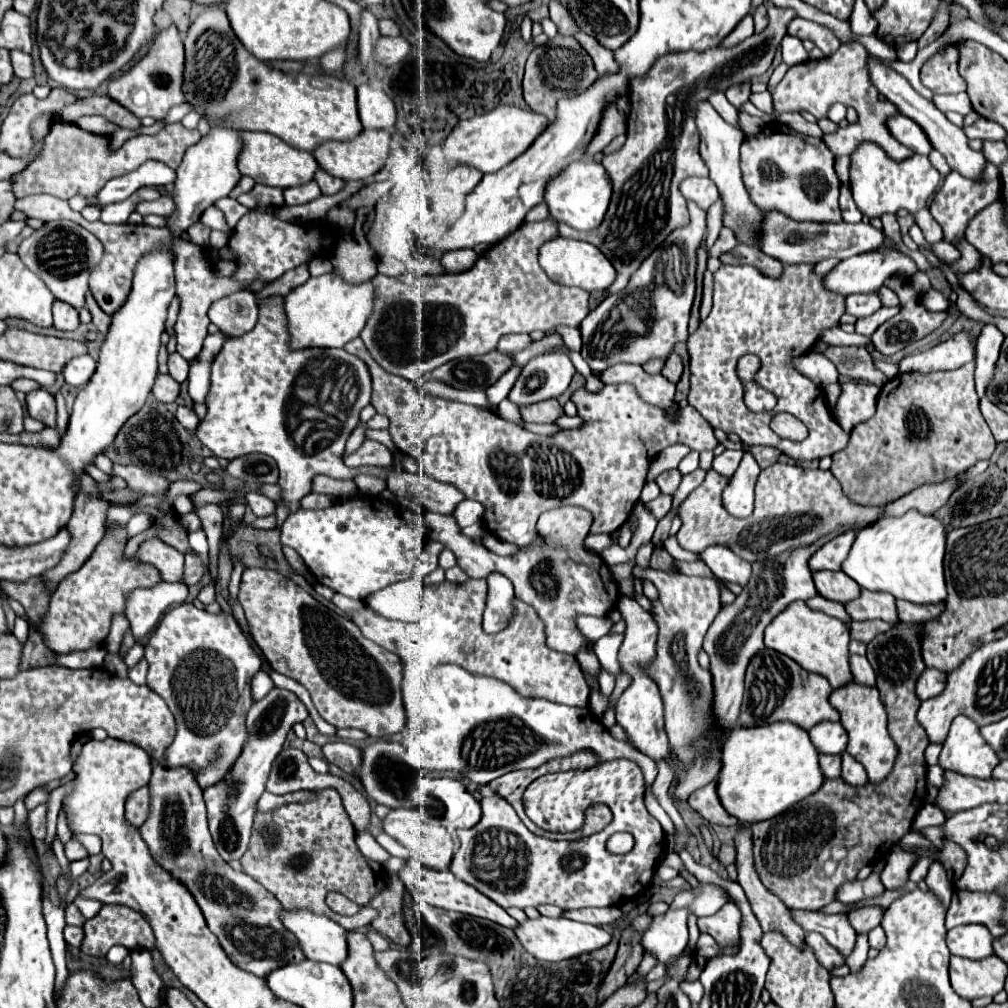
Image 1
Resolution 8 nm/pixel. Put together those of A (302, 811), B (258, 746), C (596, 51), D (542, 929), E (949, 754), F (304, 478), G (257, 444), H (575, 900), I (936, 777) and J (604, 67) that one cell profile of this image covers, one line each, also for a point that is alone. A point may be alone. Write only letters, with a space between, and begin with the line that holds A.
A
B
C J
D
E
F G
H
I

